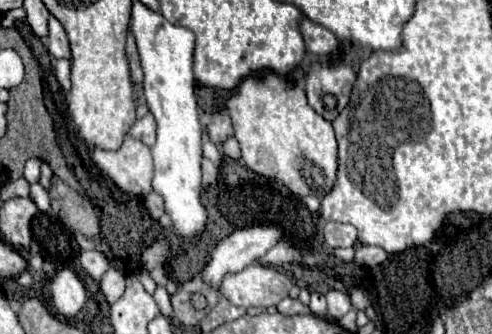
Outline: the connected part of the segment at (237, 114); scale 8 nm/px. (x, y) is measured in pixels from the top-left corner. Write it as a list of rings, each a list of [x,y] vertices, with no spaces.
[[[259,74],[245,78],[237,90],[233,92],[233,96],[227,100],[227,110],[233,122],[233,130],[235,130],[235,138],[241,144],[241,160],[245,162],[247,168],[251,168],[253,172],[281,182],[283,186],[287,186],[295,196],[317,196],[319,200],[323,196],[327,196],[327,192],[331,192],[333,184],[335,184],[335,176],[337,176],[337,140],[335,140],[335,130],[331,126],[331,122],[327,122],[323,116],[319,116],[309,104],[307,104],[307,96],[303,90],[297,90],[287,78],[279,76],[279,74],[263,74],[263,78]]]

